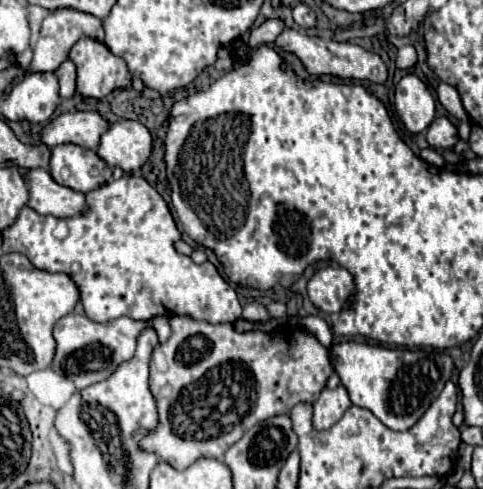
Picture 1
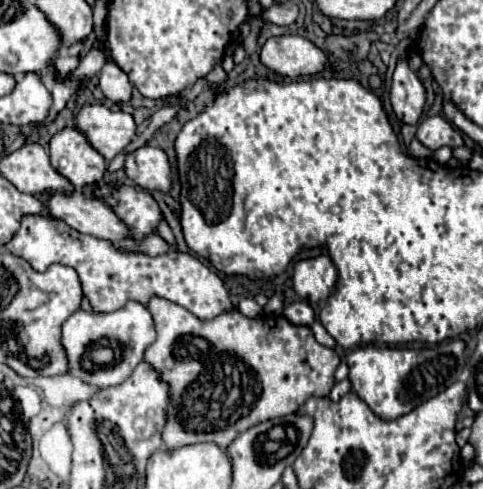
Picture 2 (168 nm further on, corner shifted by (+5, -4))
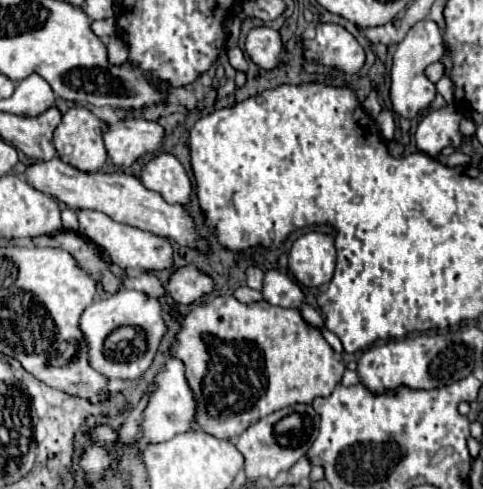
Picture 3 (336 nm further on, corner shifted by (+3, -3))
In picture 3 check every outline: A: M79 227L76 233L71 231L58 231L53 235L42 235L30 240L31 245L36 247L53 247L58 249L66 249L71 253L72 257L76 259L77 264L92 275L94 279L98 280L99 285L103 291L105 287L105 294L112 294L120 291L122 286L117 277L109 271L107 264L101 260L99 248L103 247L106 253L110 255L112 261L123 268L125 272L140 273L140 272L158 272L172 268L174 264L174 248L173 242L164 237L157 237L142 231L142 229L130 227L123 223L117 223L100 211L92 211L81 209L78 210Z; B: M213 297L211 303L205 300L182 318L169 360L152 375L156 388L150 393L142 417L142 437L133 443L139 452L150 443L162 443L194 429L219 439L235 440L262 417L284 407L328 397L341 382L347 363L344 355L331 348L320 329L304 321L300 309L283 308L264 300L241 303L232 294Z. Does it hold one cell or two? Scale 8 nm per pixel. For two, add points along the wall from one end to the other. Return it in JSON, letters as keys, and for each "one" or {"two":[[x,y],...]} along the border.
{"A":{"two":[[76,233],[78,232],[86,236],[98,245]]},"B":{"two":[[170,356],[178,358],[184,366],[184,375],[195,400],[195,428]]}}

